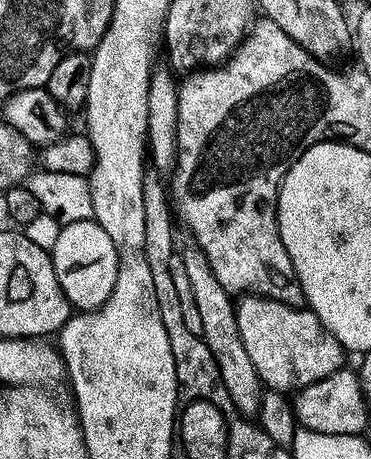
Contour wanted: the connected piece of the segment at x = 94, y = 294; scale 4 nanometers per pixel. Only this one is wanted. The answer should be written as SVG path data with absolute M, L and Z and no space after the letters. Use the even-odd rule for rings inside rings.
M94 218L74 221L59 228L56 240L50 246L54 273L58 273L58 285L66 293L68 303L77 312L96 311L110 297L114 289L114 277L118 277L118 255L114 241Z

